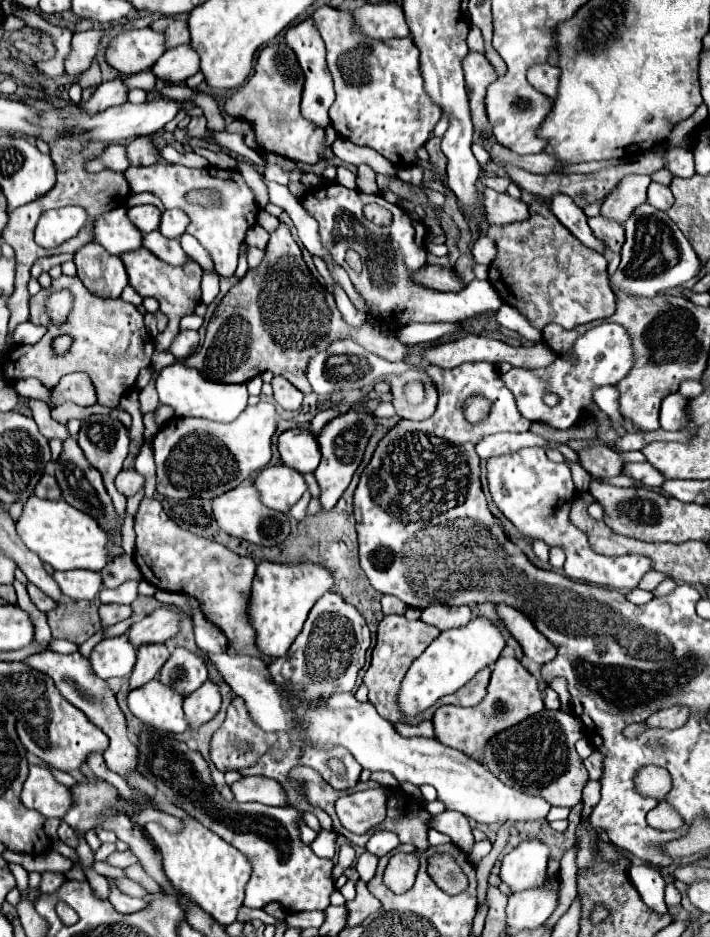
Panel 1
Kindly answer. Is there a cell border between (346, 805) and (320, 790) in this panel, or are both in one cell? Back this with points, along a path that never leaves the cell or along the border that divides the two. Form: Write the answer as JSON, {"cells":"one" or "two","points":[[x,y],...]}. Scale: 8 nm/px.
{"cells":"two","points":[[344,794],[335,802],[335,810],[341,821],[341,826],[357,835],[363,835],[372,829],[375,830]]}

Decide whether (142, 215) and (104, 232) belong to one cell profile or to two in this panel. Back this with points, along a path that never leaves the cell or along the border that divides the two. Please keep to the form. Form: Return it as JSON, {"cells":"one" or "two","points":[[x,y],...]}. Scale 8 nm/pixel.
{"cells":"two","points":[[126,209],[129,220],[135,226],[137,226],[137,228],[141,230],[141,232],[144,233]]}

